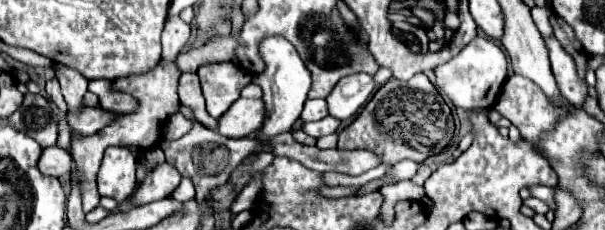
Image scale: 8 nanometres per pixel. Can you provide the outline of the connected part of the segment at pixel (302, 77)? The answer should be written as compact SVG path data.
M270 37L264 39L260 45L260 53L262 59L266 63L266 69L258 75L252 77L254 83L258 83L264 91L264 101L266 101L266 121L260 129L262 139L274 137L278 133L290 131L292 125L296 123L298 115L302 113L304 101L308 99L308 91L312 85L312 75L308 71L308 67L304 65L304 61L300 59L298 51L294 51L294 45L282 37Z

